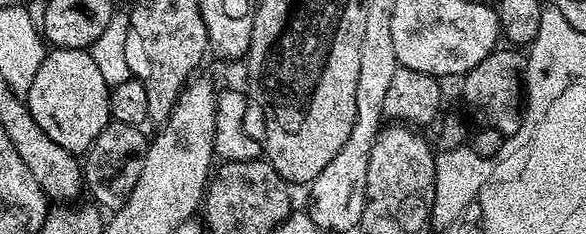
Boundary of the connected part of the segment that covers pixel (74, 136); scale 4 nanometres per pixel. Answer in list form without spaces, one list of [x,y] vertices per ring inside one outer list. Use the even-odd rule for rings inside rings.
[[[52,47],[37,69],[33,86],[25,93],[25,103],[37,126],[41,126],[57,146],[76,154],[86,153],[111,120],[107,82],[90,51],[82,48]]]

